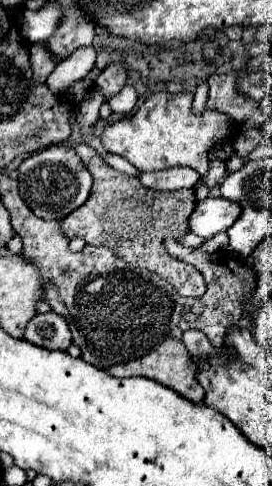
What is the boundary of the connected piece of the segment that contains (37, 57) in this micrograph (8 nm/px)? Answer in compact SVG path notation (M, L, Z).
M35 43L31 47L29 61L31 61L31 69L33 69L33 81L37 81L37 83L45 83L45 79L57 65L57 61L43 49L43 43Z

